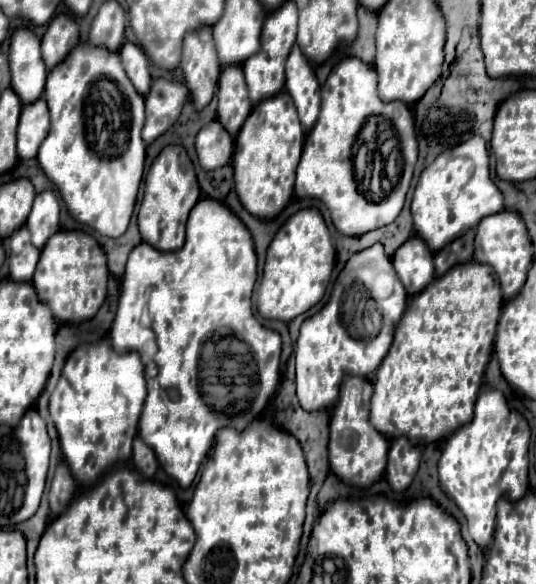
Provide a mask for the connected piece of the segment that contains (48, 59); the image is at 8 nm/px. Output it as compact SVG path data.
M55 16L41 40L41 54L47 70L53 70L79 44L79 26L73 18Z

